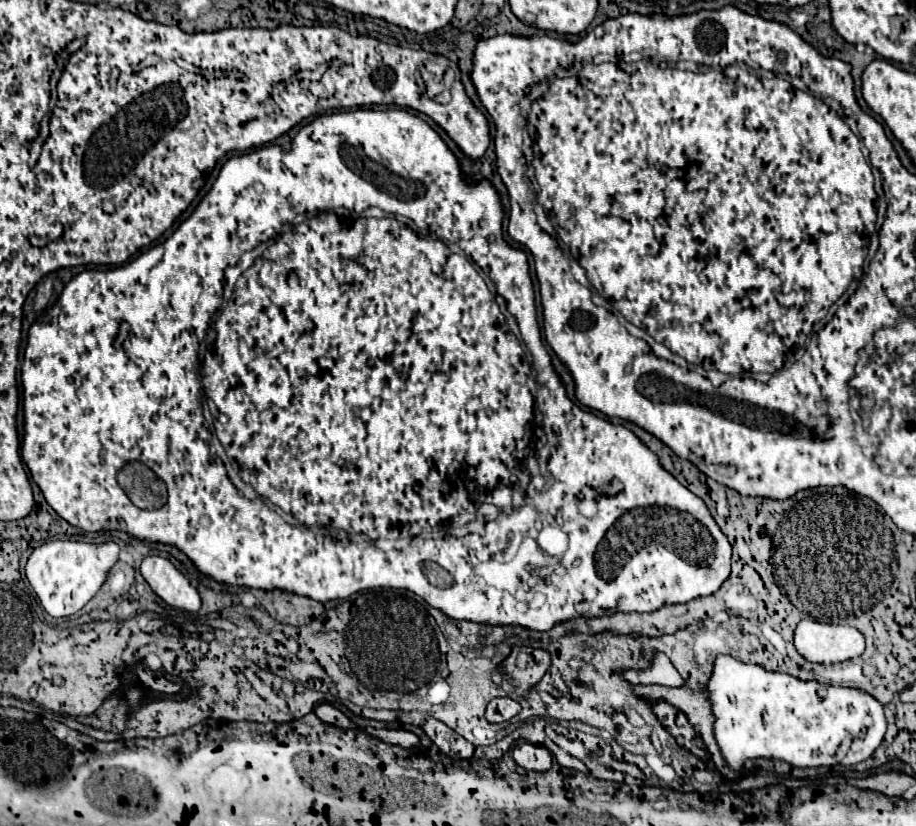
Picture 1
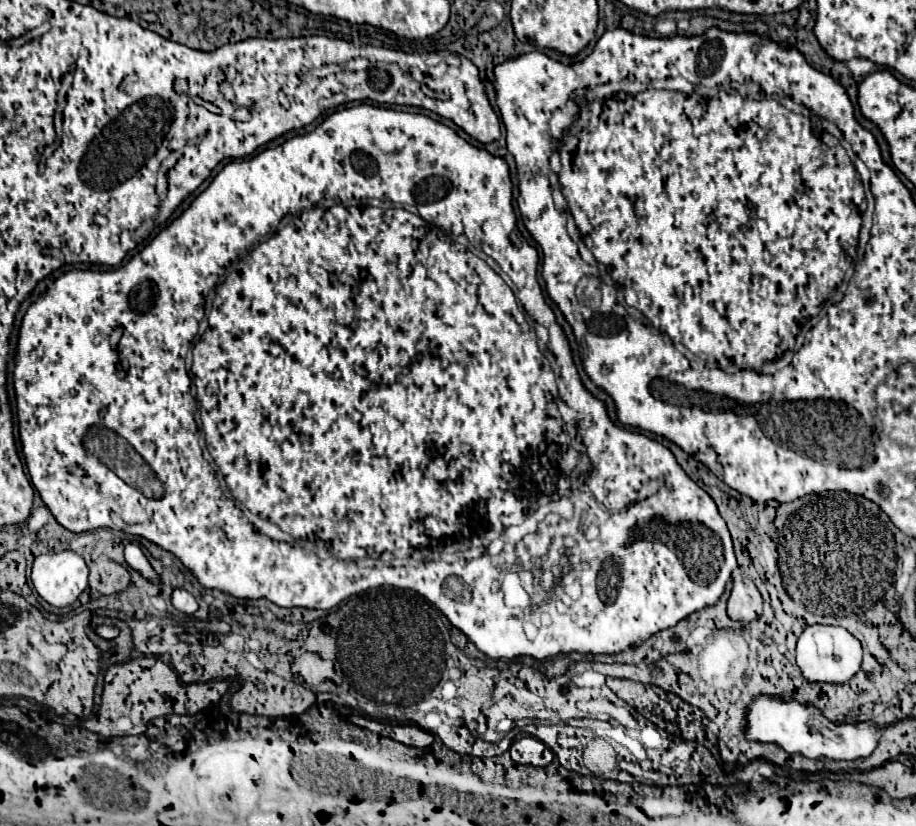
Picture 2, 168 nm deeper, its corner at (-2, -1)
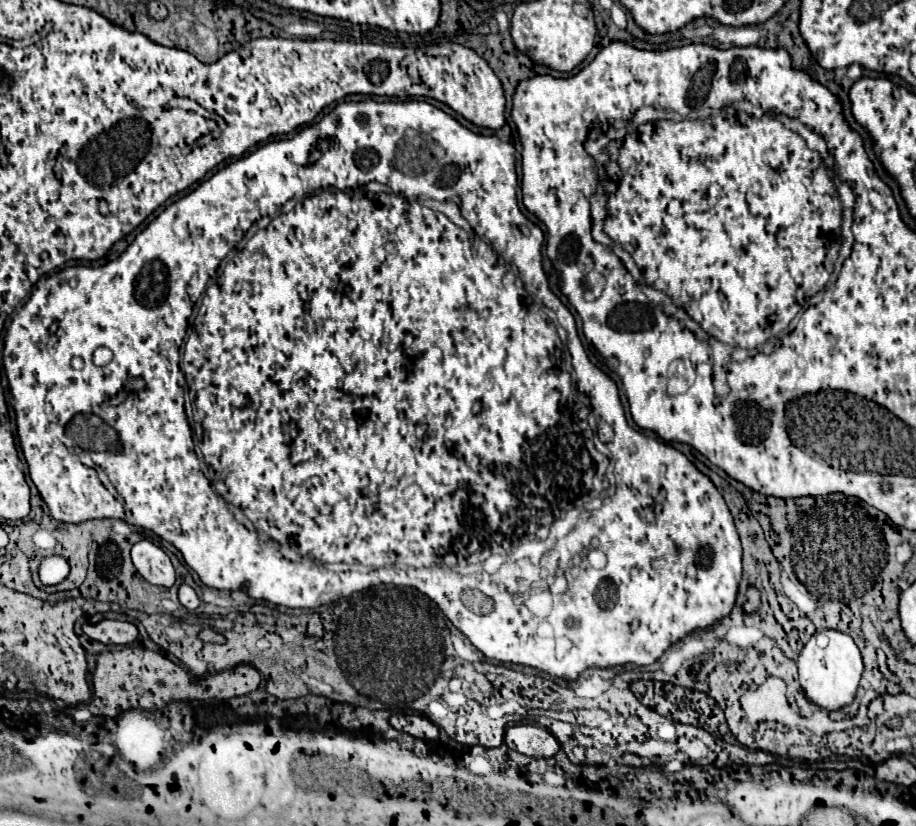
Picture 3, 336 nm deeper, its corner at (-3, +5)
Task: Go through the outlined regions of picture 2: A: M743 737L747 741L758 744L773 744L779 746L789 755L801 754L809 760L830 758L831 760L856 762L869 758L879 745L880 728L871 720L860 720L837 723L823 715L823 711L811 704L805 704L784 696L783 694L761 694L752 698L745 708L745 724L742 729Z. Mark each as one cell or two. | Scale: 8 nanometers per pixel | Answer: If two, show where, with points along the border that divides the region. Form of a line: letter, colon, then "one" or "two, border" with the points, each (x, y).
A: one

